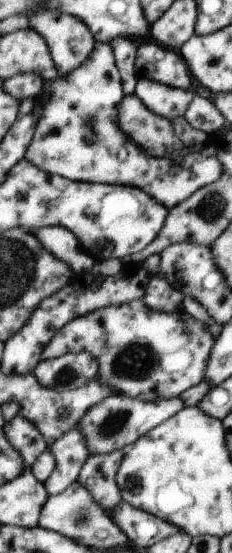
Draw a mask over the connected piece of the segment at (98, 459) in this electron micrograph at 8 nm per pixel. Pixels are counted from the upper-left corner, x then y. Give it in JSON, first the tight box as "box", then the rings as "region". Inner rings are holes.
{"box":[76,450,124,512],"region":[[[116,450],[104,456],[88,456],[88,460],[80,468],[80,476],[76,482],[80,482],[92,500],[100,504],[100,508],[112,512],[116,504],[120,504],[120,488],[116,484],[116,474],[120,470],[120,464],[124,460],[124,452]]]}

